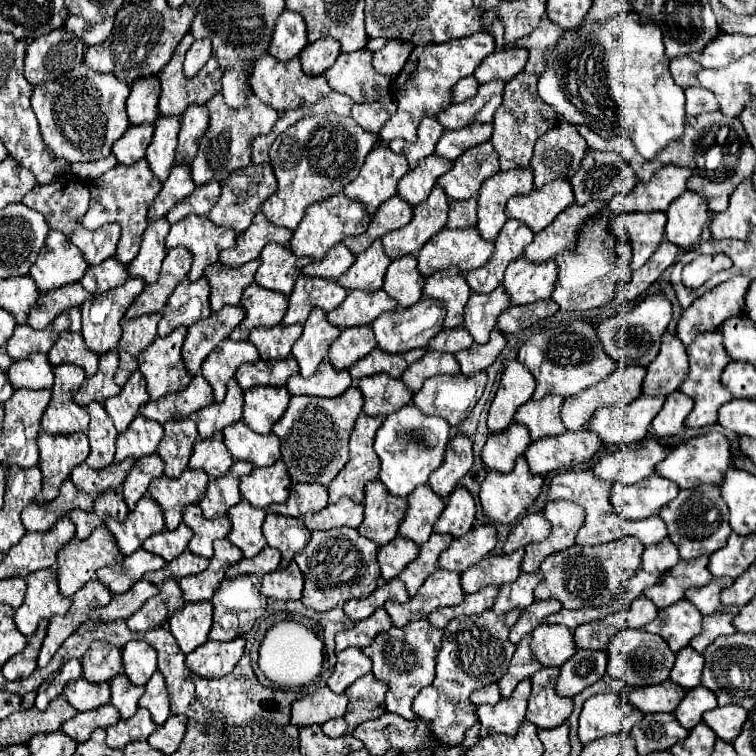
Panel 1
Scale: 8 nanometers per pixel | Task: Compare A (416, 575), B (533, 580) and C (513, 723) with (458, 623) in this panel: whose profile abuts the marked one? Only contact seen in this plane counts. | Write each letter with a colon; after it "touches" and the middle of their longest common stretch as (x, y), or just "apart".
A: apart
B: touches (506, 611)
C: touches (477, 714)

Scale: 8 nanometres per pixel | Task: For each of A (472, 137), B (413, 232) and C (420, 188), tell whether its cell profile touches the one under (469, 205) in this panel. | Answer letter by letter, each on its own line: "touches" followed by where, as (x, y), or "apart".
A: apart
B: touches (447, 212)
C: apart

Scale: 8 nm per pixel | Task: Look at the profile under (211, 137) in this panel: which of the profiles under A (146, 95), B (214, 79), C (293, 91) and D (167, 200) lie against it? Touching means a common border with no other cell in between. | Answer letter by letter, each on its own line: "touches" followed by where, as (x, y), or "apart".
A: apart
B: touches (212, 97)
C: touches (264, 102)
D: touches (191, 175)

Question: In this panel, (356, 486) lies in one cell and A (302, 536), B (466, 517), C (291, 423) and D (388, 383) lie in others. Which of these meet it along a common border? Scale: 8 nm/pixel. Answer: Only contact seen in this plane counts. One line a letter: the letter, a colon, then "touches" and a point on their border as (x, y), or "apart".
A: apart
B: apart
C: touches (348, 450)
D: touches (372, 415)

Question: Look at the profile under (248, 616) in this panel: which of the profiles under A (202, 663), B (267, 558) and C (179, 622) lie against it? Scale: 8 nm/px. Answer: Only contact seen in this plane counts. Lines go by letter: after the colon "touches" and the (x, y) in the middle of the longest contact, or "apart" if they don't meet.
A: touches (226, 640)
B: touches (244, 574)
C: touches (212, 619)

